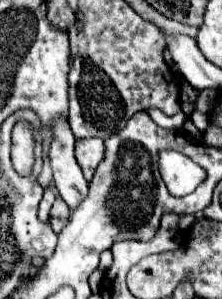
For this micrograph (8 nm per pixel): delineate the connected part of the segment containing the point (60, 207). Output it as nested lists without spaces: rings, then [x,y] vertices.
[[[57,197],[57,201],[53,203],[53,207],[51,209],[55,209],[53,213],[55,213],[55,219],[53,219],[53,223],[57,221],[57,233],[63,229],[63,225],[67,223],[67,217],[69,217],[69,207],[67,207],[67,203],[61,199],[61,197]]]

